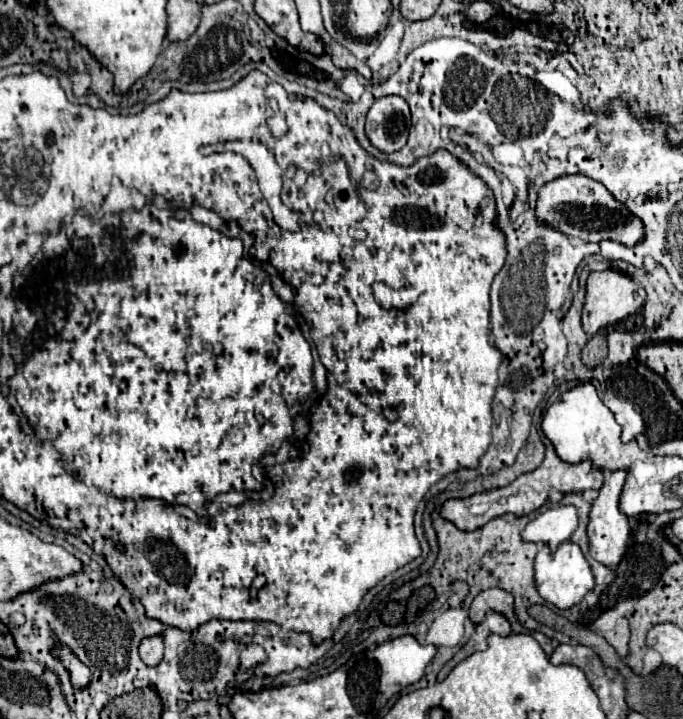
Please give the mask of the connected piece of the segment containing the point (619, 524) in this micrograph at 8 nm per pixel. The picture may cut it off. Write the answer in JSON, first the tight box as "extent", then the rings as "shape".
{"extent":[586,471,630,567],"shape":[[[624,471],[606,473],[604,485],[602,485],[598,497],[592,503],[590,519],[588,519],[588,527],[586,527],[586,535],[588,535],[588,545],[590,545],[592,559],[596,559],[598,563],[608,565],[608,567],[614,567],[614,565],[620,563],[622,555],[626,553],[626,545],[628,545],[628,537],[630,537],[630,523],[628,523],[626,515],[622,515],[620,509],[618,509],[618,497],[620,497],[624,479],[626,479]]]}

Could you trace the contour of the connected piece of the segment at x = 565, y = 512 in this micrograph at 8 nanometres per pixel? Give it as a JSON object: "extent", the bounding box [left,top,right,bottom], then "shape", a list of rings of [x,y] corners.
{"extent":[522,505,578,551],"shape":[[[572,505],[552,507],[526,525],[526,529],[522,531],[522,541],[526,543],[542,541],[544,545],[550,547],[550,551],[554,551],[560,543],[570,539],[576,525],[578,525],[576,507]]]}

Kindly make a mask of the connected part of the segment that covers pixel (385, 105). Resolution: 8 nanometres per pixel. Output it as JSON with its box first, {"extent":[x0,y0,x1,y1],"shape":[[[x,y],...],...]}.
{"extent":[366,97,410,153],"shape":[[[402,97],[378,99],[366,117],[366,137],[382,153],[400,151],[408,141],[410,109]]]}

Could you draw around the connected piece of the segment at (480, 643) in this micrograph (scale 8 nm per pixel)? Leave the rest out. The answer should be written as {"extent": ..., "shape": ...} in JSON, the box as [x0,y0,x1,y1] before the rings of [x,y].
{"extent":[470,613,512,649],"shape":[[[486,613],[486,617],[482,619],[482,623],[476,625],[474,635],[470,637],[472,643],[474,643],[474,649],[484,649],[486,647],[486,639],[492,633],[502,635],[502,637],[506,637],[506,635],[512,633],[510,631],[510,623],[504,617],[500,617],[500,613]]]}

